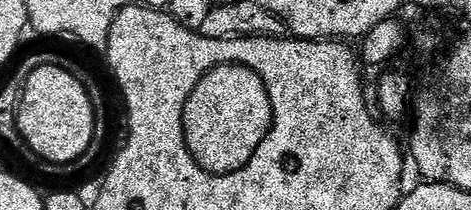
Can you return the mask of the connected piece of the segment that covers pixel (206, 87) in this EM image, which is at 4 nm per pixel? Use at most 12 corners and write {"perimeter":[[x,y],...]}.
{"perimeter":[[229,62],[183,109],[204,171],[249,163],[272,126],[265,82]]}

